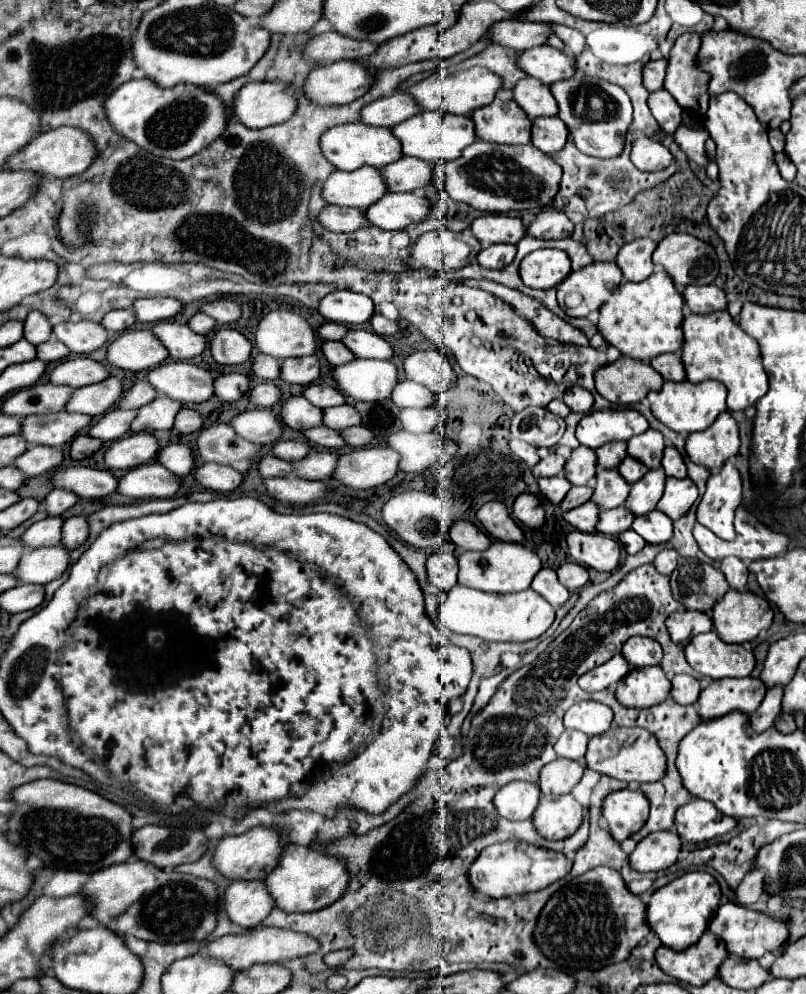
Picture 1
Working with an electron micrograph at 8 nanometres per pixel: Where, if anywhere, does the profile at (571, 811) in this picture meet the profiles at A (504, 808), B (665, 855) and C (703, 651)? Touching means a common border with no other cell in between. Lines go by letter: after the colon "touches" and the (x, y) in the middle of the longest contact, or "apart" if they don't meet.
A: touches (535, 808)
B: apart
C: apart

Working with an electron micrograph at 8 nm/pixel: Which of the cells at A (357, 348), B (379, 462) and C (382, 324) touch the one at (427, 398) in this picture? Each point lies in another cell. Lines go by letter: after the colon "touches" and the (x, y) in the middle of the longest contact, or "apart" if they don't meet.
A: apart
B: apart
C: apart

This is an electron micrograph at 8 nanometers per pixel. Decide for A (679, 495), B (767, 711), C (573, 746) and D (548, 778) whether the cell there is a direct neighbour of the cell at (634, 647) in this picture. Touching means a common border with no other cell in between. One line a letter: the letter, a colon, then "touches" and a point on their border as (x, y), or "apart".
A: apart
B: apart
C: apart
D: apart

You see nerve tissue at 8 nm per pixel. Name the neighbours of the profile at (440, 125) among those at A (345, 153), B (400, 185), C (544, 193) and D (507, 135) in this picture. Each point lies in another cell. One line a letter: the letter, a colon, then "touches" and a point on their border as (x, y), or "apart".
A: touches (398, 140)
B: touches (420, 158)
C: touches (457, 156)
D: touches (474, 127)

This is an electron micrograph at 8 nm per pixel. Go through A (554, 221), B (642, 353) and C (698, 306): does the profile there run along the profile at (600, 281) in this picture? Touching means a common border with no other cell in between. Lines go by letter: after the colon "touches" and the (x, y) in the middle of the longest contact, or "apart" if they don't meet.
A: apart
B: touches (609, 296)
C: apart

